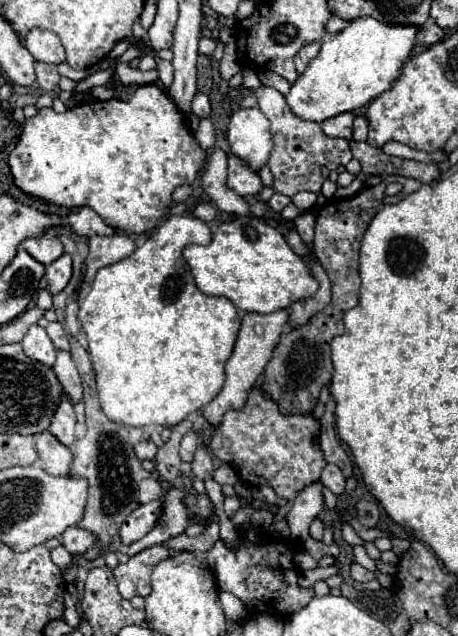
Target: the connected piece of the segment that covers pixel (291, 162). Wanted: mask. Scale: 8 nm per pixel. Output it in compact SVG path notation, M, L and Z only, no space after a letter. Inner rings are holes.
M261 85L257 89L247 89L247 87L239 87L241 97L245 95L255 95L259 101L259 109L267 115L267 119L271 121L271 135L275 141L275 147L271 151L269 157L269 169L275 177L273 189L277 193L289 195L293 197L299 191L313 191L319 193L321 185L327 181L329 171L337 169L339 165L347 165L351 161L351 149L349 149L349 141L341 139L341 137L327 137L321 129L319 123L315 121L305 121L301 117L293 117L285 95L281 95L277 89Z

